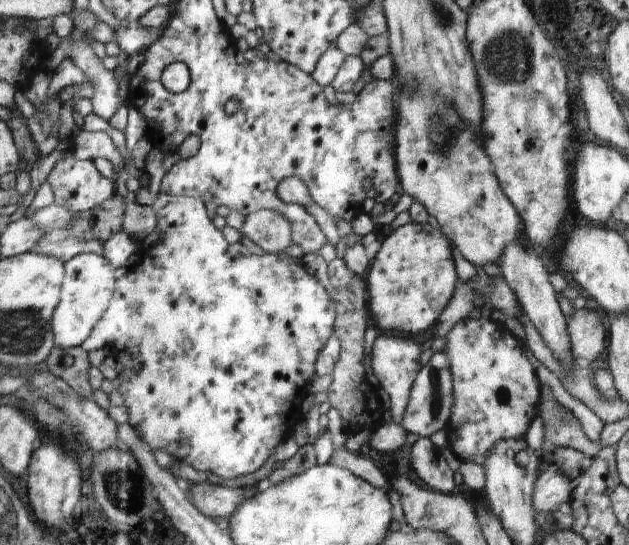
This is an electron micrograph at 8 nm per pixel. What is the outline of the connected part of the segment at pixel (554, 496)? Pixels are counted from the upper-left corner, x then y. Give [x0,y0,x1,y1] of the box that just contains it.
[531,465,576,512]

